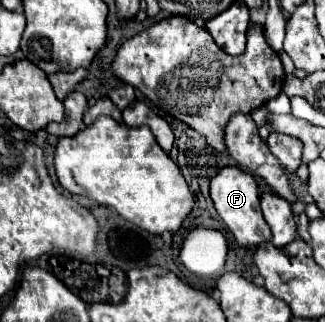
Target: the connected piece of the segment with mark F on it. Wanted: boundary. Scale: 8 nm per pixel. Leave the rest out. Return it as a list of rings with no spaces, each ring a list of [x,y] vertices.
[[[240,167],[220,169],[210,181],[210,197],[214,201],[214,207],[220,215],[220,219],[228,225],[234,239],[242,247],[258,247],[260,243],[266,243],[266,241],[272,239],[272,231],[268,227],[268,223],[264,221],[262,211],[260,211],[258,185],[256,185],[256,179],[250,173],[242,171]]]

